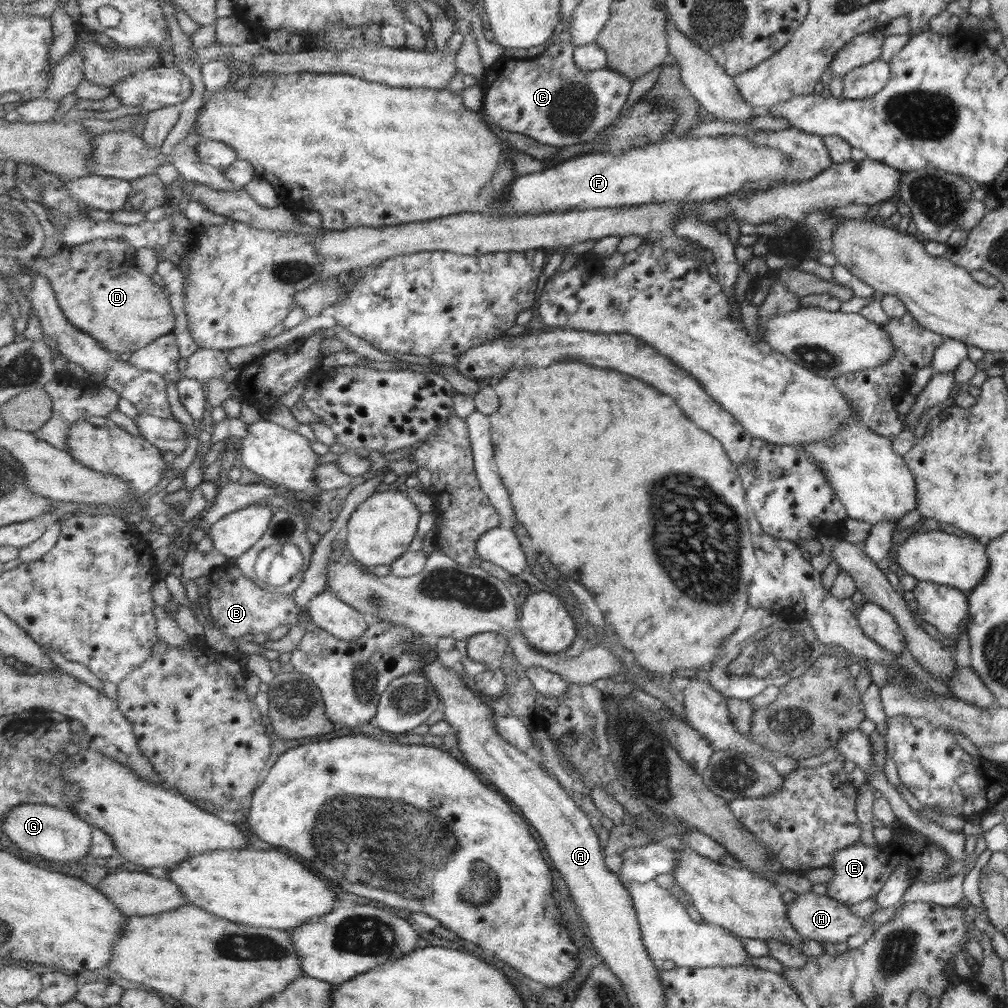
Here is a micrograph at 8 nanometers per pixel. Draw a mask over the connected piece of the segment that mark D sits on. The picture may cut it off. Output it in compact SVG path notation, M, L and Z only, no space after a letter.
M100 238L98 241L95 242L87 242L87 244L83 244L81 246L63 246L59 249L59 251L57 251L55 254L49 256L49 257L42 257L42 256L37 256L32 258L31 260L29 260L27 262L27 265L30 268L34 268L34 270L38 270L38 272L40 272L40 274L44 274L50 281L53 287L53 290L55 291L55 293L57 293L57 299L59 300L59 304L62 306L63 312L66 314L66 317L69 319L69 322L72 322L75 326L79 327L79 330L82 330L84 333L89 333L93 338L96 338L103 346L107 347L107 350L113 351L114 353L119 354L123 354L123 352L131 352L134 353L136 350L145 348L145 346L150 345L154 340L157 340L159 337L168 335L169 333L172 332L173 328L175 328L175 312L173 312L173 308L171 308L171 302L169 302L169 298L167 297L167 294L165 294L165 286L164 286L164 291L161 289L161 286L163 284L155 284L155 282L153 282L153 280L151 279L151 277L147 276L147 274L143 274L143 272L141 272L141 270L139 270L139 268L137 268L137 266L135 265L135 249L133 249L133 247L130 247L129 245L127 245L127 243L123 243L111 238L107 238L107 239L103 239Z

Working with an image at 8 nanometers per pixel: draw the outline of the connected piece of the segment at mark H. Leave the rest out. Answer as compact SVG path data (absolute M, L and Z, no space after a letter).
M807 891L796 896L793 902L786 906L787 920L790 925L804 938L826 943L843 942L849 936L864 931L863 918L853 916L849 907L829 898Z

